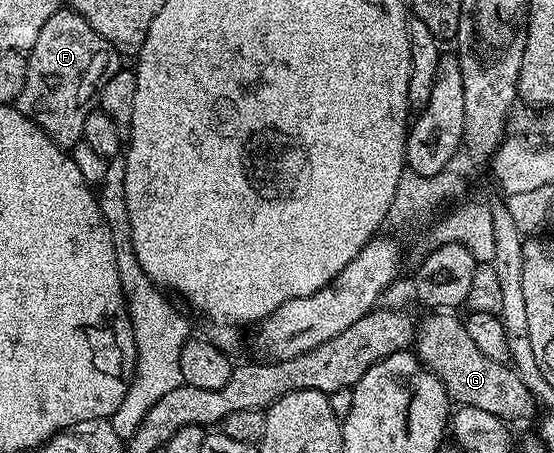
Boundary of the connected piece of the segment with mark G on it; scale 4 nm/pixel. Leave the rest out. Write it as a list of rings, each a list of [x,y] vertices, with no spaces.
[[[436,311],[428,315],[418,327],[414,345],[416,355],[427,369],[440,378],[451,402],[480,407],[482,411],[495,414],[504,421],[520,421],[537,414],[536,402],[513,366],[482,355],[460,317],[456,318],[448,311]]]

